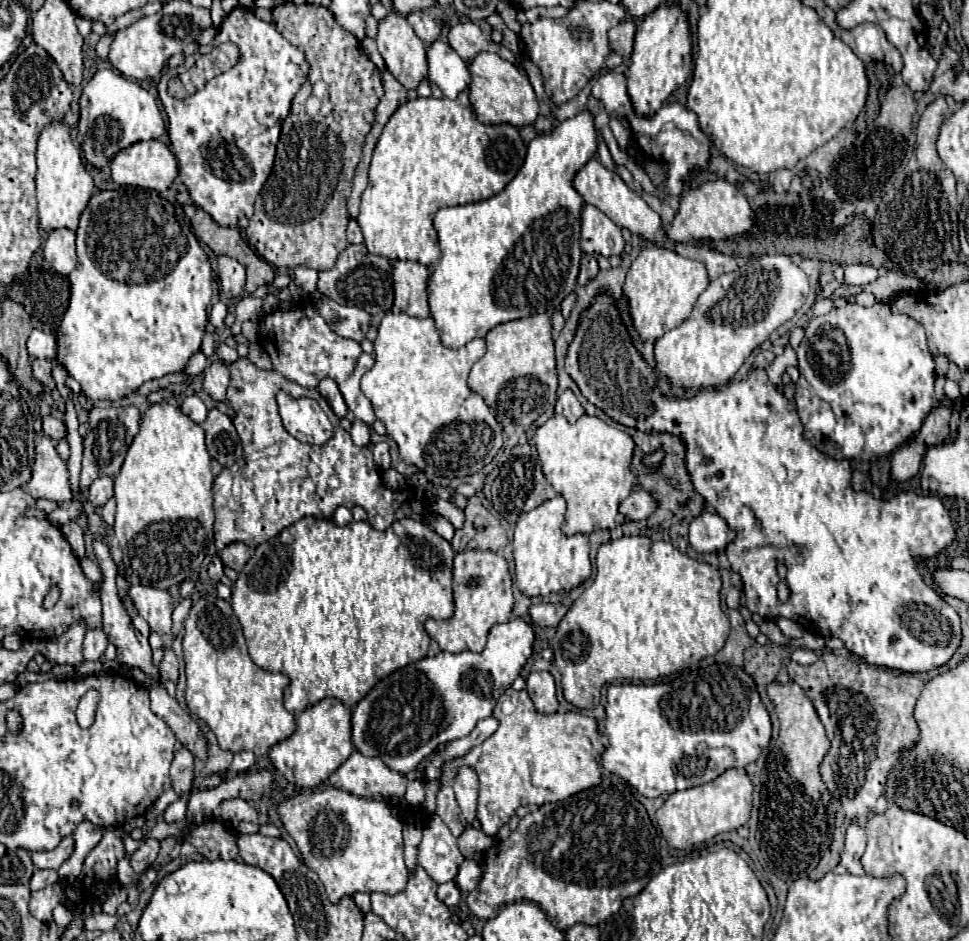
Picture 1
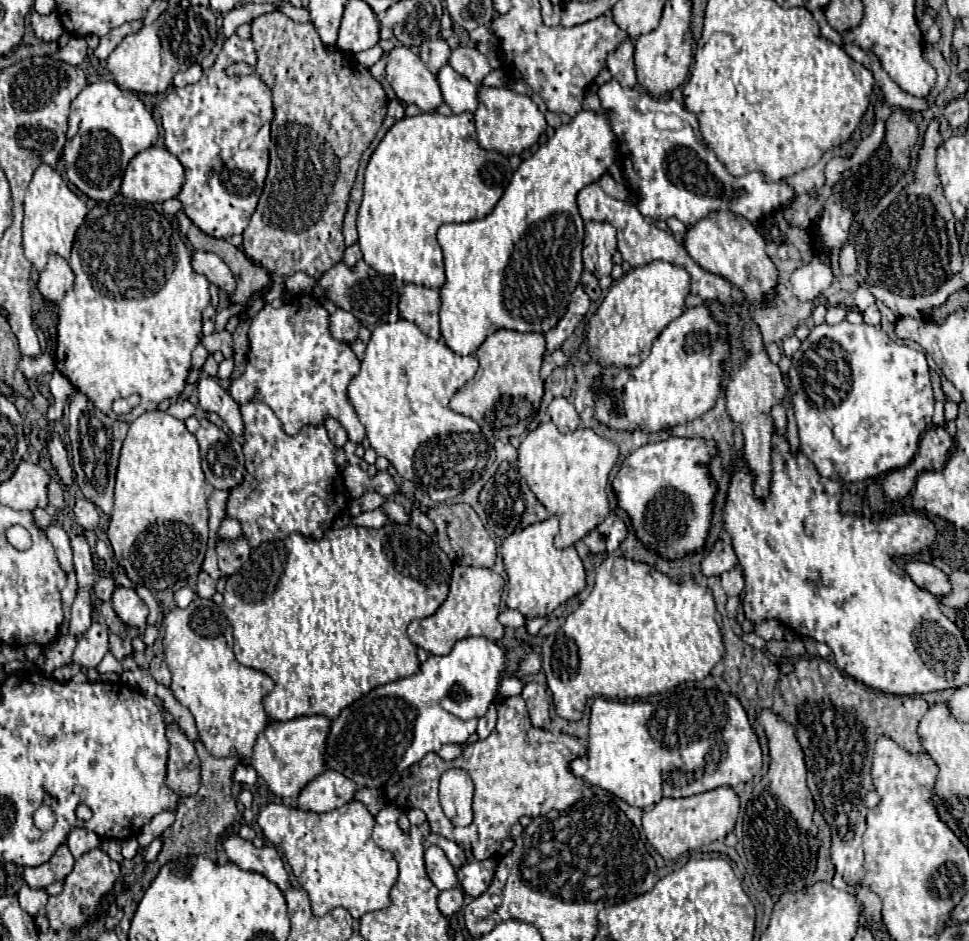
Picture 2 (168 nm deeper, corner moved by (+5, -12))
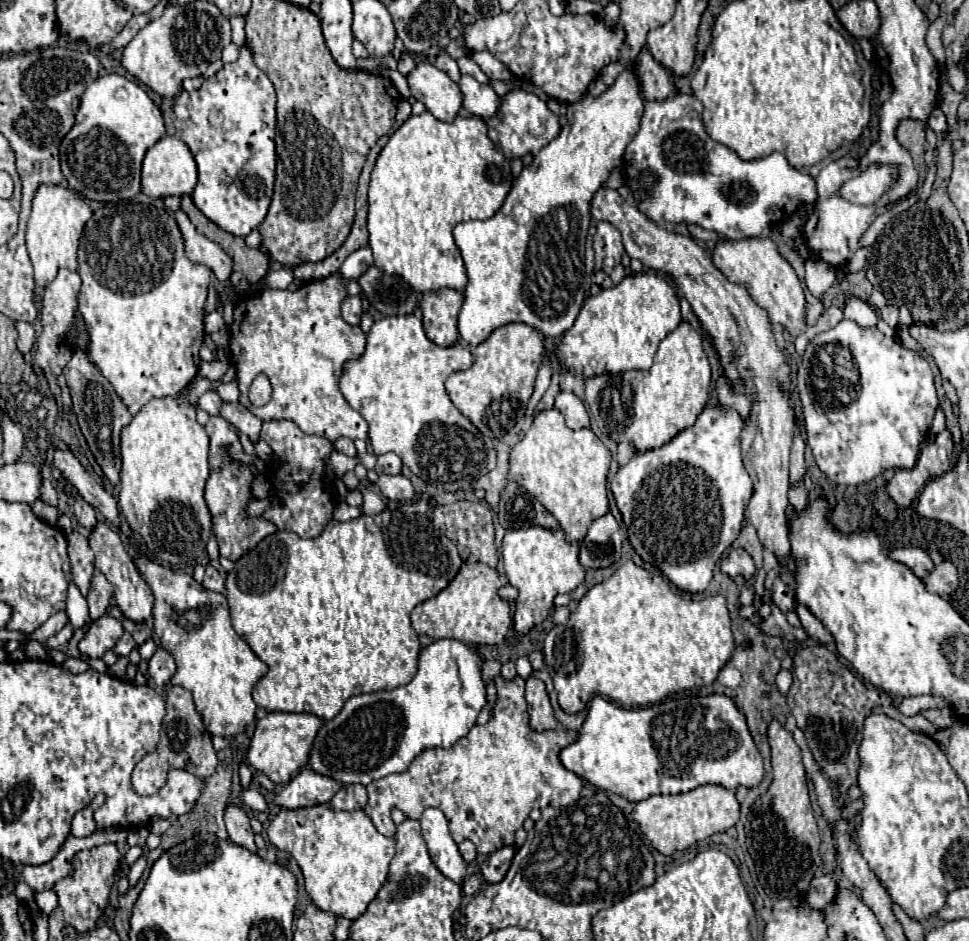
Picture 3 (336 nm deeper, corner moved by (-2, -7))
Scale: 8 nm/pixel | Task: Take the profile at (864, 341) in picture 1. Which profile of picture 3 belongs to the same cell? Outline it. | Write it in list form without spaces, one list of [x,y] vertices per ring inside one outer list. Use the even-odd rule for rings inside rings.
[[[843,319],[839,325],[815,335],[803,357],[799,363],[799,371],[797,371],[797,391],[801,397],[801,405],[803,405],[803,417],[805,417],[805,431],[807,431],[807,445],[813,451],[813,457],[817,461],[817,467],[827,475],[827,479],[835,485],[857,485],[857,483],[865,483],[871,481],[873,477],[877,477],[879,473],[887,471],[887,469],[911,469],[917,461],[919,455],[919,445],[925,439],[927,431],[931,429],[935,411],[939,407],[939,399],[937,399],[937,391],[935,391],[935,379],[933,379],[933,371],[927,363],[927,359],[923,355],[919,355],[917,351],[905,349],[901,343],[897,343],[893,337],[883,335],[877,327],[861,327],[855,321]]]

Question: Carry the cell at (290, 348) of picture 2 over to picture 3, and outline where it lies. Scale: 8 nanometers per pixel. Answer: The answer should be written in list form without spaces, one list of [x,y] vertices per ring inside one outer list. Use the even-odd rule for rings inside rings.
[[[337,273],[335,275],[331,275],[331,277],[327,277],[327,279],[321,279],[321,281],[313,281],[313,283],[305,283],[303,287],[299,287],[299,289],[295,289],[295,291],[279,291],[279,289],[265,289],[263,293],[261,293],[261,297],[255,297],[255,299],[249,299],[249,301],[243,301],[243,303],[239,303],[235,309],[239,309],[239,313],[241,315],[237,315],[237,321],[231,325],[231,341],[235,341],[233,343],[233,349],[237,351],[237,355],[235,355],[235,365],[237,365],[237,379],[239,379],[239,391],[241,391],[241,397],[239,397],[239,401],[253,413],[253,415],[257,415],[259,419],[291,419],[293,423],[297,423],[299,425],[299,429],[303,431],[303,433],[313,433],[313,435],[323,435],[323,437],[327,437],[329,441],[335,441],[337,437],[351,437],[351,439],[367,439],[367,431],[369,431],[369,425],[367,425],[367,421],[355,411],[355,409],[351,409],[351,405],[343,399],[343,395],[341,395],[341,391],[339,391],[339,377],[343,375],[343,365],[347,363],[347,361],[353,361],[353,359],[359,359],[361,355],[363,355],[363,351],[365,351],[365,333],[361,331],[361,327],[351,327],[349,323],[345,323],[343,321],[343,317],[341,317],[341,313],[339,313],[339,309],[341,309],[341,303],[343,303],[343,299],[347,297],[347,293],[345,293],[345,285],[347,285],[347,281],[343,281],[343,279],[339,279],[337,277]],[[259,373],[265,373],[267,377],[269,377],[269,381],[271,381],[271,387],[273,387],[273,395],[271,395],[271,401],[267,403],[267,405],[263,405],[263,407],[255,407],[255,405],[251,405],[249,403],[249,397],[247,397],[247,393],[249,393],[249,385],[251,385],[251,381],[253,381],[253,377],[255,375],[259,375]]]

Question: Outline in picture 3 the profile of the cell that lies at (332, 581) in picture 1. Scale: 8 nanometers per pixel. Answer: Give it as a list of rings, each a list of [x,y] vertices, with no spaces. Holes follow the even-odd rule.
[[[383,511],[377,515],[361,515],[353,521],[329,521],[327,529],[317,539],[301,539],[295,533],[289,531],[275,531],[273,535],[267,535],[255,549],[245,553],[237,563],[235,569],[227,575],[227,601],[229,611],[233,619],[233,629],[247,641],[251,651],[267,663],[269,671],[253,689],[253,699],[257,707],[265,711],[285,711],[285,713],[313,713],[321,719],[331,719],[339,709],[343,709],[343,701],[347,697],[359,695],[359,693],[373,693],[381,689],[395,689],[401,685],[407,685],[411,677],[415,677],[421,645],[415,629],[409,625],[409,615],[415,605],[439,595],[451,579],[457,575],[461,567],[461,557],[457,553],[457,547],[439,533],[439,529],[433,527],[433,523],[427,519],[427,515],[421,513],[401,513],[401,511]]]

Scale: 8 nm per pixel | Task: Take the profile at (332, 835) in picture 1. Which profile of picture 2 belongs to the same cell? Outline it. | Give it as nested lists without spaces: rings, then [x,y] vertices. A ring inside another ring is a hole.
[[[348,802],[342,808],[336,808],[332,812],[316,814],[316,812],[304,812],[298,808],[290,808],[284,804],[268,804],[260,816],[258,826],[268,842],[284,850],[286,862],[290,864],[298,884],[308,892],[312,912],[314,916],[324,916],[332,908],[342,906],[350,912],[352,918],[362,918],[368,912],[382,910],[388,906],[388,890],[394,886],[398,878],[398,866],[390,852],[376,846],[376,842],[368,836],[372,836],[374,828],[374,816],[366,810],[362,802]]]

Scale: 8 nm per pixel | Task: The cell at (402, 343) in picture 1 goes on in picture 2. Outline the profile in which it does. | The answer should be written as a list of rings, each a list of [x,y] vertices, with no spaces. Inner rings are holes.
[[[400,318],[398,322],[380,324],[374,328],[366,344],[360,372],[348,384],[348,400],[366,428],[370,446],[378,456],[388,458],[404,480],[410,480],[418,488],[426,490],[434,502],[446,502],[458,496],[480,478],[484,468],[494,462],[480,426],[472,422],[472,418],[456,414],[448,408],[454,392],[464,386],[476,374],[476,370],[478,360],[474,356],[454,354],[442,338],[432,340],[422,334],[414,322]]]

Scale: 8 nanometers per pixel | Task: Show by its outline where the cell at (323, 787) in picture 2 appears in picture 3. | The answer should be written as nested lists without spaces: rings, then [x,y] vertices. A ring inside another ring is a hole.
[[[301,769],[275,797],[275,803],[285,809],[313,807],[319,803],[329,803],[333,795],[341,789],[339,781],[331,781],[331,777],[319,777],[319,773],[311,773],[311,769]]]

